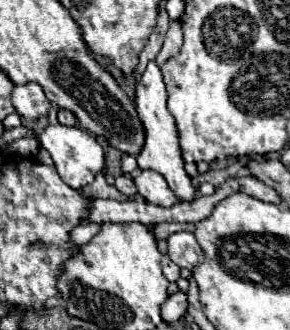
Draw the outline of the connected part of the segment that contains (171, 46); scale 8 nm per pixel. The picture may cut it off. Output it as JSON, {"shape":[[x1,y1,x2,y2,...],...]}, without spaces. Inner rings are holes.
{"shape":[[171,21,169,23,169,29,167,29,167,35,165,35,165,43,161,47,161,51,157,53,157,63,165,63,169,57,175,57,181,49,181,43,183,43,183,31,181,31,181,23,179,21]]}

